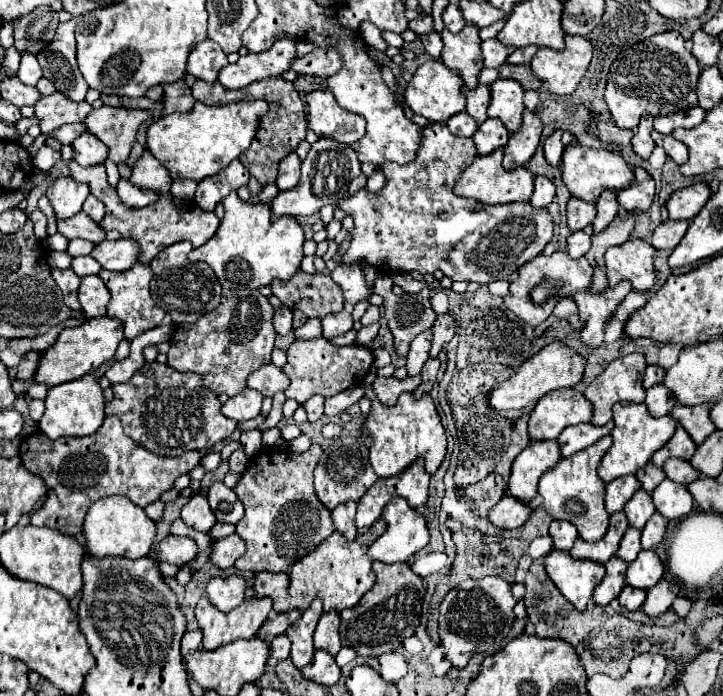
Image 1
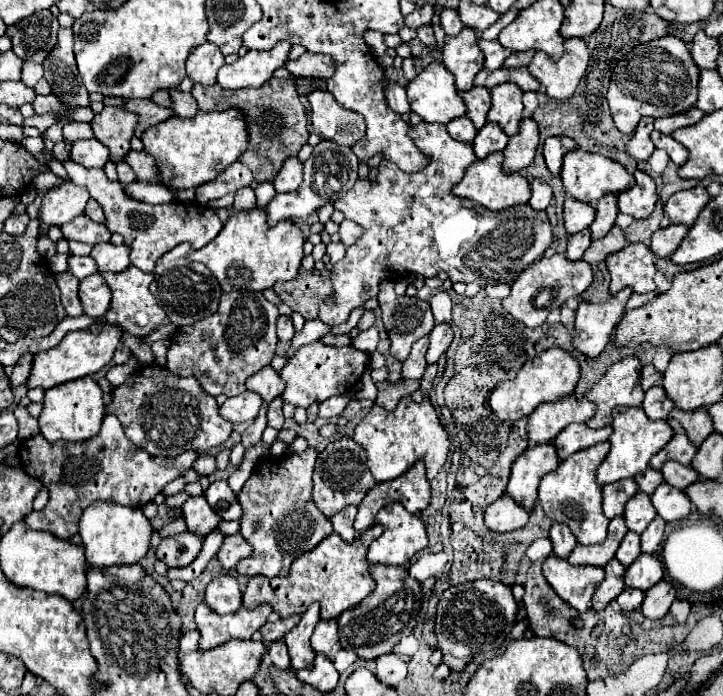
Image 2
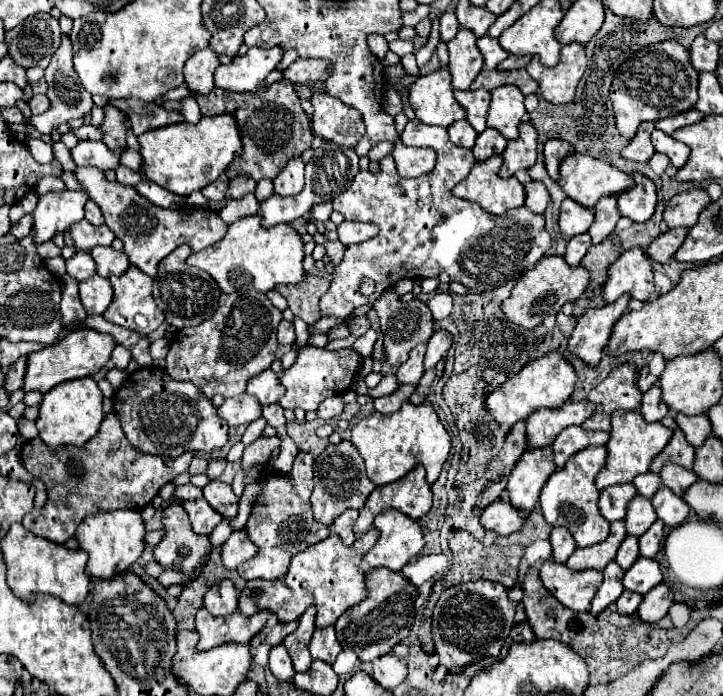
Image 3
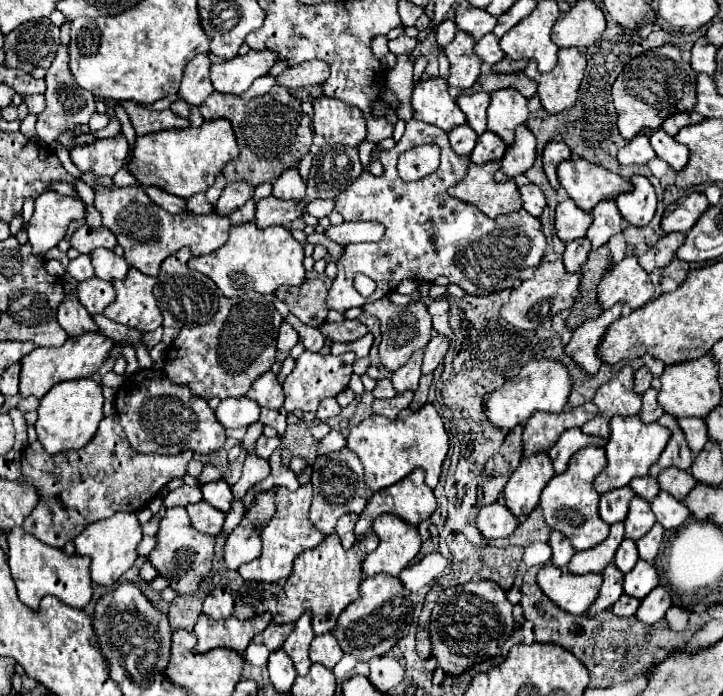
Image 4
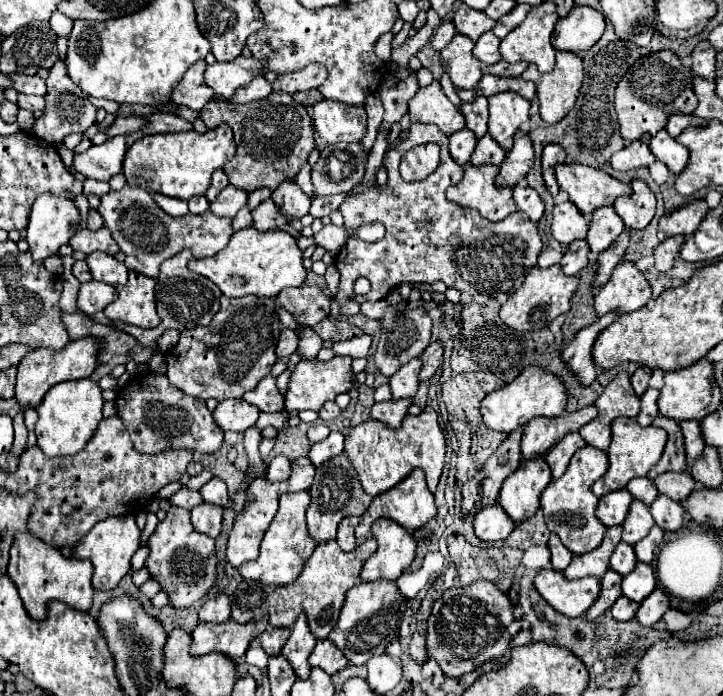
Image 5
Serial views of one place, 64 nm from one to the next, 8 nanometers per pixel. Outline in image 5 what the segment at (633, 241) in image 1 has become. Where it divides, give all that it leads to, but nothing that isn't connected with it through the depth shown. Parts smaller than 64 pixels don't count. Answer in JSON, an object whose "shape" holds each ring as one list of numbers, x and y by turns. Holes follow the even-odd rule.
{"shape":[[620,262,610,280,600,286,596,298,594,298,594,308,598,316,604,316,610,310,618,312,634,312,652,298,652,288,644,274,636,268,634,262]]}

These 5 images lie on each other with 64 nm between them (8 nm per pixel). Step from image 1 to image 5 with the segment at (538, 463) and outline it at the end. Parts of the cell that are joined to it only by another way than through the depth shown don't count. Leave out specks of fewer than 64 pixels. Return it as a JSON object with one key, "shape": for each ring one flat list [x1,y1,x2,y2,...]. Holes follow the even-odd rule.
{"shape":[[544,456,522,460,518,470,504,480,498,504,518,524,534,516,540,506,540,494,550,480,552,472]]}

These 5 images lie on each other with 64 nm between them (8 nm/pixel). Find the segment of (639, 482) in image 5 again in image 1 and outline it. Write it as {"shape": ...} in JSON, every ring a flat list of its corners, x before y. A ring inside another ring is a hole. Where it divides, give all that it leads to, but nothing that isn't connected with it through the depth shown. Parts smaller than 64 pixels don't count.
{"shape":[[648,462,644,468,640,468,640,472,636,472,636,478,642,482,646,492,652,492,666,478,666,474,664,474,662,468,658,468,656,464]]}

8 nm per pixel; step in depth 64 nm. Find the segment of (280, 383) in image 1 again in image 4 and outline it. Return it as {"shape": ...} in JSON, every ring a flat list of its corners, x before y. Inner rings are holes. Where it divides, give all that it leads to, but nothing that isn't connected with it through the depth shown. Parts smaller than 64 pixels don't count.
{"shape":[[266,372,264,376,260,376,260,380,256,380,252,384,252,388,248,390,246,396,266,408,280,408,284,402,284,390,282,390,280,382,276,380,274,372]]}

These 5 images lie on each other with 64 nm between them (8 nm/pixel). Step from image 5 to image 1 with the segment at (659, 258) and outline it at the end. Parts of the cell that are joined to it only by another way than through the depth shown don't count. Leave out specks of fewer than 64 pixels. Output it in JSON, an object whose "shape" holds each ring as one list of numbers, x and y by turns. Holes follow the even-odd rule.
{"shape":[[664,220,662,224,656,226,654,236,652,236,652,246,654,248,676,248,682,236,686,234,688,222,686,220]]}

